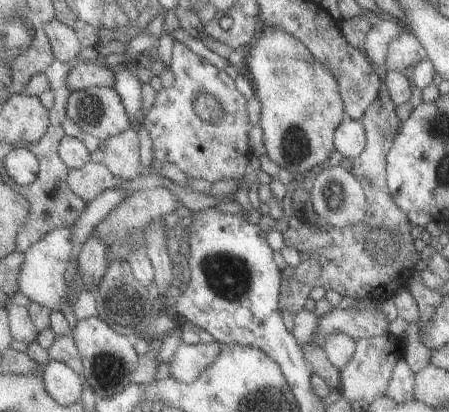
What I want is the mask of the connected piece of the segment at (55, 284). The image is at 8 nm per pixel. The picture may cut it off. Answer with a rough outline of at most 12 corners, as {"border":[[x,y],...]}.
{"border":[[72,226],[51,230],[24,252],[17,291],[58,310],[72,330],[66,298]]}

